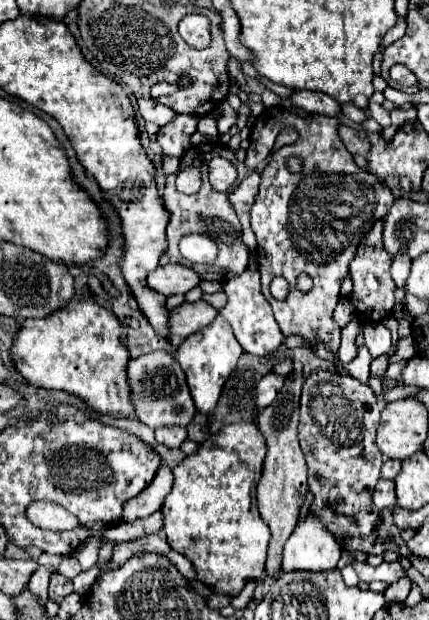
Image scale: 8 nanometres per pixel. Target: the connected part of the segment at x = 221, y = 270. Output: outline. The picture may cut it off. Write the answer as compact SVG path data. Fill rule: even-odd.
M202 164L200 172L202 172L202 186L192 196L178 194L176 188L174 188L174 176L168 178L168 184L166 184L164 194L162 194L164 206L170 212L170 222L168 222L168 228L166 228L168 250L160 256L160 264L162 266L164 264L184 264L184 266L190 266L192 270L196 270L202 280L224 282L224 280L230 280L232 276L238 276L240 272L246 270L246 266L248 266L248 248L242 242L240 222L238 222L238 216L236 216L234 208L228 204L228 194L226 192L218 192L218 190L214 190L210 186L210 182L208 182L208 166ZM196 232L202 232L202 234L206 234L208 238L212 238L216 242L218 256L216 256L214 262L210 262L210 264L186 264L186 260L178 254L180 238L186 236L186 234L196 234Z

